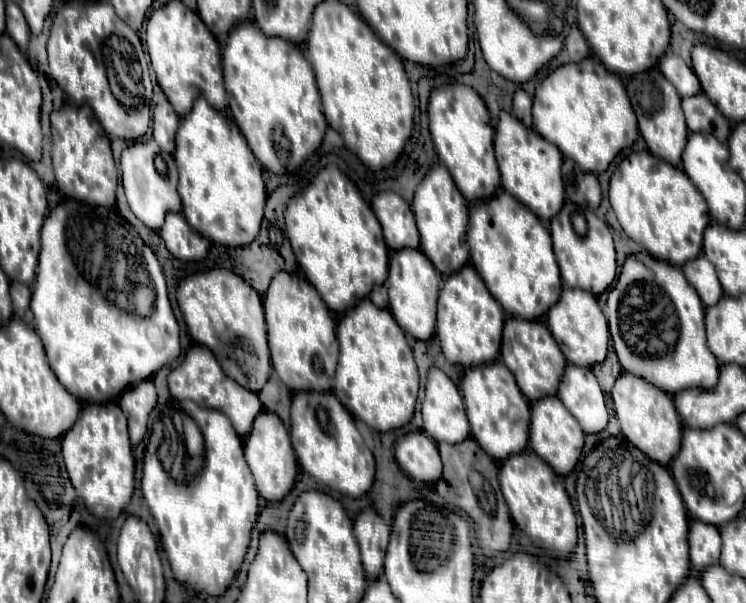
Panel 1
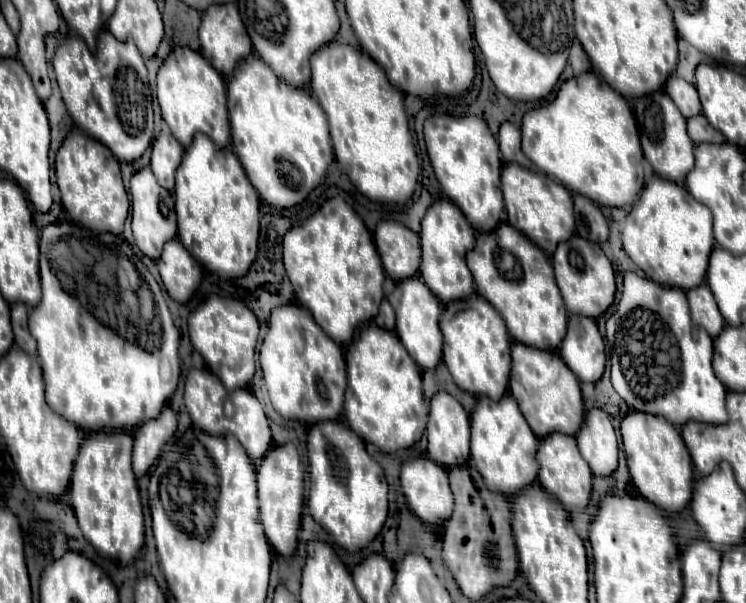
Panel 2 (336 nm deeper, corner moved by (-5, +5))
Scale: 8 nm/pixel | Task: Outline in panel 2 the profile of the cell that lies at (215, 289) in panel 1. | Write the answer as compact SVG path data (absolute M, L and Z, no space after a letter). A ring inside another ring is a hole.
M216 294L208 296L206 302L190 314L188 332L192 346L202 354L202 358L208 362L210 372L216 374L228 390L250 386L256 372L254 352L258 342L258 318L244 302Z

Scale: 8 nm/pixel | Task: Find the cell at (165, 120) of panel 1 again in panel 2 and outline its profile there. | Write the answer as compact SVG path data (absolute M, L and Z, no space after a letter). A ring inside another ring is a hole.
M170 130L160 132L160 136L154 140L150 168L158 176L158 182L168 190L174 188L174 174L176 174L176 168L182 160L182 154L184 154L184 148L170 134Z

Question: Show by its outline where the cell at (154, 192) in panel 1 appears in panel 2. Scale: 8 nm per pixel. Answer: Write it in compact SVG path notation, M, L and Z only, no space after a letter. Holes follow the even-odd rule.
M150 166L140 168L134 172L130 180L130 194L132 194L132 232L138 248L150 256L158 258L166 240L176 236L176 214L174 214L174 196L164 186L158 186L154 172Z

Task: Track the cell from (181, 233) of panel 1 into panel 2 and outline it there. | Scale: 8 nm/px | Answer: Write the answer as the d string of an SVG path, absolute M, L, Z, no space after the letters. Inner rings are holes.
M178 238L166 242L162 256L158 258L158 270L164 288L178 302L188 302L202 280L202 266L190 258L190 252Z

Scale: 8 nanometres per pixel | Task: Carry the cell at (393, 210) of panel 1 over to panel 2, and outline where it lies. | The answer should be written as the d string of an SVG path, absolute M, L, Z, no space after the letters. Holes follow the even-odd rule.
M382 220L376 226L374 242L388 276L404 280L418 274L420 238L416 232L396 220Z

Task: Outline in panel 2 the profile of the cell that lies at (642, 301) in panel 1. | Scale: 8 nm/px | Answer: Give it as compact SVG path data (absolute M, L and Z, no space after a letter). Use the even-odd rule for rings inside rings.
M626 272L616 312L606 322L610 344L612 386L626 404L640 412L660 414L674 426L688 420L726 424L726 388L712 368L712 338L690 322L686 292L658 286L648 278Z

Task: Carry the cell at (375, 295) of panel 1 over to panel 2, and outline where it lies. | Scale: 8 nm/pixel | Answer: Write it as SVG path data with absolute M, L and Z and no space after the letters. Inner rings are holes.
M384 298L382 300L382 304L380 304L380 312L376 314L376 318L374 318L374 322L380 326L380 328L384 328L384 330L394 330L394 308L392 308L392 304Z

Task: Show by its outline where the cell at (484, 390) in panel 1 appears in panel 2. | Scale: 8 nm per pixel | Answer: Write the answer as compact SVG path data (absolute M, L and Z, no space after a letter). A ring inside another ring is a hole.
M506 394L506 398L492 402L480 398L472 412L472 440L470 440L470 464L482 474L486 486L504 496L516 494L530 486L538 476L538 464L534 452L538 450L538 436L526 426L526 418L518 410L518 402Z

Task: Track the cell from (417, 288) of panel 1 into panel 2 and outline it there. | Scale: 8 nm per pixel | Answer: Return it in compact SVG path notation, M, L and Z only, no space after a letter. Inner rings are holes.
M414 276L396 282L394 292L388 294L388 300L396 310L396 334L406 346L408 354L416 360L420 368L434 368L442 356L442 332L438 324L442 304L438 302L438 298L434 298L434 294L426 290L426 284L418 276Z

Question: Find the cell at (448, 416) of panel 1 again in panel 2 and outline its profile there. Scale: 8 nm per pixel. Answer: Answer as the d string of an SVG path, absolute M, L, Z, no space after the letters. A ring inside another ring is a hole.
M440 390L430 400L428 422L426 422L426 436L428 436L428 456L442 466L464 466L470 458L470 418L462 404L448 392Z

